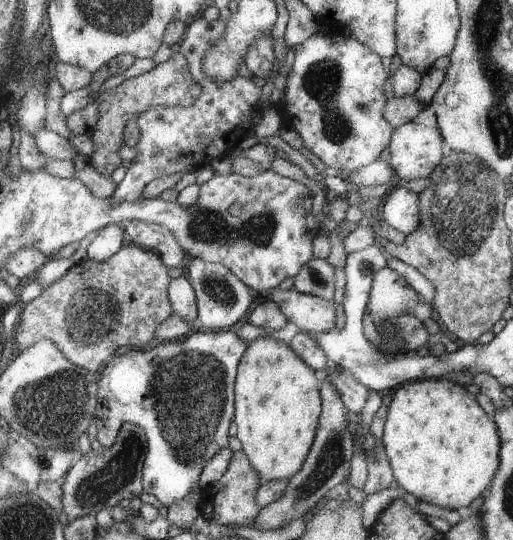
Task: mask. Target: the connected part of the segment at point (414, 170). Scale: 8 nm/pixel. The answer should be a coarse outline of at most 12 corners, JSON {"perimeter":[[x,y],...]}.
{"perimeter":[[439,128],[395,130],[389,164],[397,179],[431,178],[447,145]]}

